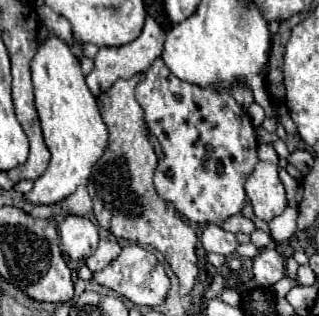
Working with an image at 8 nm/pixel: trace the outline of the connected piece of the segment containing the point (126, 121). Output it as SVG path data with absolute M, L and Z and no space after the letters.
M145 73L131 79L119 79L111 89L97 97L103 123L109 129L109 145L103 157L93 165L89 179L89 195L93 199L93 213L97 223L111 231L115 237L137 241L159 249L181 283L181 295L193 289L199 273L195 255L197 235L195 229L179 215L173 203L159 197L153 187L153 171L157 167L157 155L145 127L145 115L135 99L135 87L141 83Z

